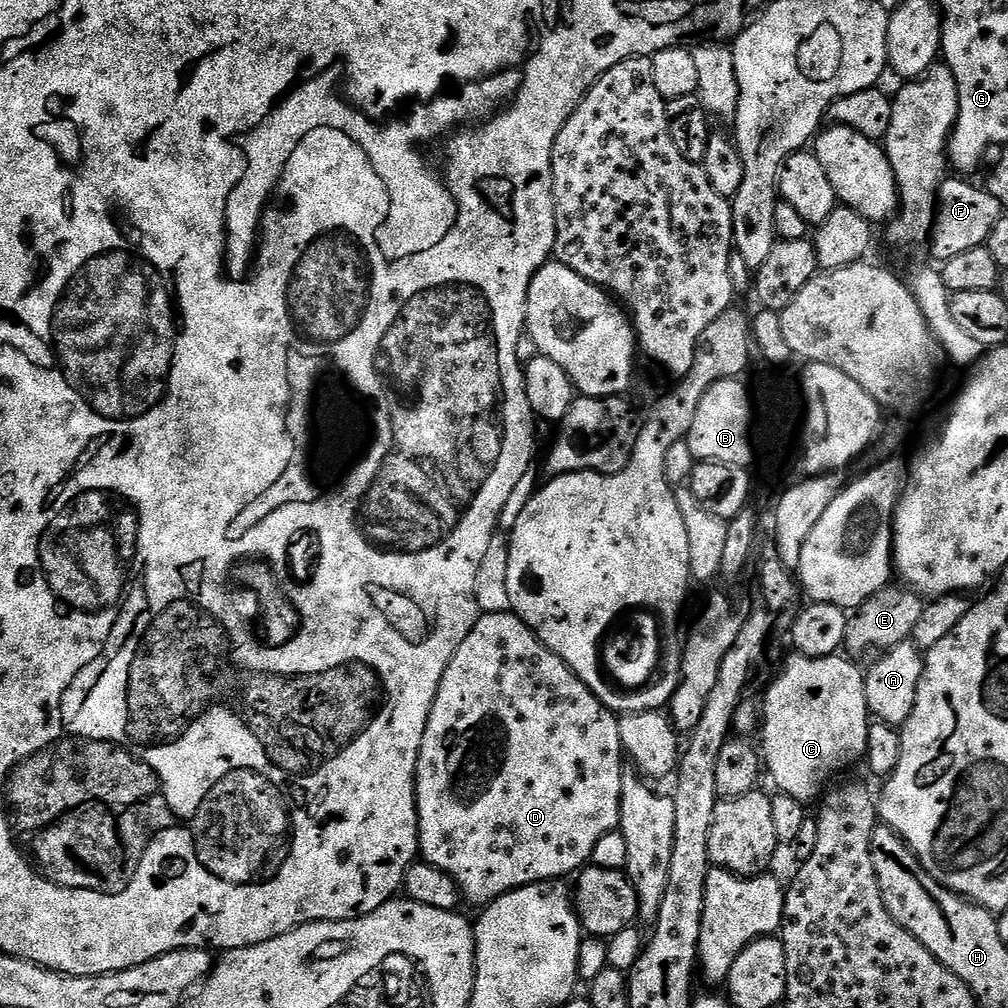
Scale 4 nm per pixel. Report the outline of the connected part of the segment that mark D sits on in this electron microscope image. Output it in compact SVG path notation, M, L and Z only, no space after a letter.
M508 610L485 612L477 619L470 634L466 634L454 658L450 658L432 703L426 730L422 734L422 746L416 763L419 855L423 863L433 864L438 870L450 874L450 878L460 887L461 897L472 904L480 904L479 906L487 906L515 888L556 882L564 878L560 876L571 877L591 861L594 846L598 846L598 838L615 832L620 827L620 794L626 779L626 774L623 774L624 759L617 713L602 706L602 702L598 702L598 698L594 698L589 688L576 677L574 670L570 670L570 666L566 666L558 654L549 650L519 616Z

